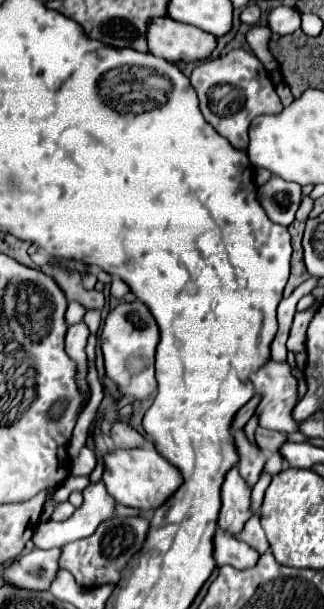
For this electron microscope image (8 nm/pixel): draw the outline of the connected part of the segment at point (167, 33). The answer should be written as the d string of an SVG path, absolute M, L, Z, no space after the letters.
M156 17L148 21L148 51L166 61L190 63L208 59L216 47L216 39L200 27Z

